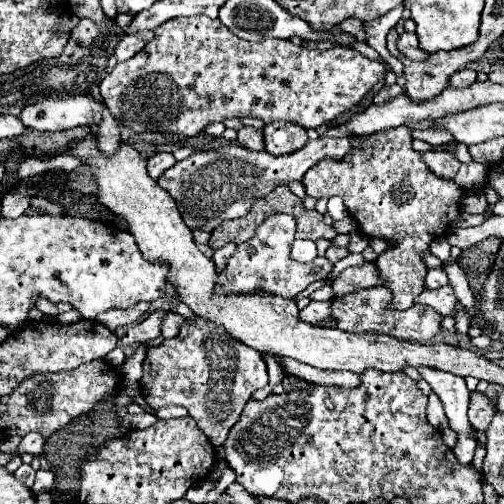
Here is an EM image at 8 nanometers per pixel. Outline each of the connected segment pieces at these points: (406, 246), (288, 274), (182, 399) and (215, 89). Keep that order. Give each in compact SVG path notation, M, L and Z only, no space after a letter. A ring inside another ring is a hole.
M390 128L384 132L370 134L364 142L358 142L356 148L344 158L344 160L332 160L326 158L318 162L318 166L312 166L304 178L306 194L314 198L332 198L340 196L344 198L344 204L350 212L350 216L358 222L358 230L370 238L384 238L390 248L382 252L376 260L374 266L384 280L382 286L390 288L392 292L392 302L394 310L406 310L414 304L414 298L426 288L424 278L426 278L426 264L422 260L424 252L428 250L430 242L440 236L448 236L450 228L460 216L460 198L466 194L464 188L460 188L454 180L446 180L430 172L430 168L420 160L420 154L412 150L412 132L402 128Z
M272 214L266 218L258 230L256 236L250 238L250 242L238 244L238 250L230 256L226 270L218 274L218 290L214 294L278 294L282 298L294 298L300 294L306 286L310 286L316 280L326 280L334 264L326 258L316 258L314 262L296 262L290 258L290 246L294 240L296 222L290 214Z
M204 318L188 320L176 338L164 340L160 346L150 346L142 366L144 376L140 386L146 404L154 410L162 406L184 406L214 446L224 444L228 430L238 422L244 404L258 388L268 384L268 370L262 354L242 346L242 342L226 334L222 326L216 326ZM182 340L190 346L188 350L184 350Z
M206 16L172 18L154 30L154 38L134 58L120 62L100 82L100 94L110 108L112 116L122 126L132 128L136 134L164 132L178 136L198 136L206 126L226 118L260 118L268 122L288 122L302 128L318 128L354 106L358 106L368 90L386 78L386 66L374 62L354 48L306 48L294 46L290 40L262 40L248 42L226 30L222 22Z

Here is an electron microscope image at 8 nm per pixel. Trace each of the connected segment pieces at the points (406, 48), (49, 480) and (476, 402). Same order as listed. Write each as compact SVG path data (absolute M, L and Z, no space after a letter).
M408 32L400 34L400 38L398 38L398 50L402 54L406 54L408 58L412 58L412 60L424 60L424 58L428 58L428 54L418 46L418 36L416 34L408 34Z
M38 470L36 472L36 482L32 486L32 492L34 494L40 494L40 492L50 492L54 486L54 472L52 470Z
M472 392L472 394L470 394L468 418L470 418L470 424L472 424L476 430L486 432L486 426L490 426L490 420L494 418L496 412L498 412L498 410L496 410L496 406L494 406L494 400L490 400L484 392Z

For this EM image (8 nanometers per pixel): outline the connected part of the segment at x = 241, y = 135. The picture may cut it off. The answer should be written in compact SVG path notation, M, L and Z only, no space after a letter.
M248 126L238 130L238 146L248 148L248 150L264 150L266 148L264 140L262 140L262 134L254 128L248 128Z

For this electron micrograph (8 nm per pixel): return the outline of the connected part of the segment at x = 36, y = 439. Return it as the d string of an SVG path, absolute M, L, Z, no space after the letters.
M30 432L30 434L26 434L26 436L22 438L22 442L20 442L20 446L18 446L18 452L20 452L20 454L22 454L22 452L30 452L30 454L34 454L34 456L40 456L42 450L44 450L44 442L46 442L46 438L44 438L42 434Z

